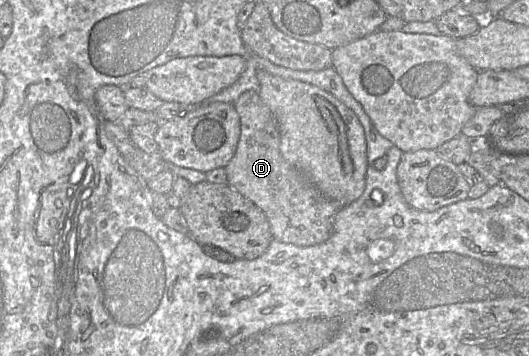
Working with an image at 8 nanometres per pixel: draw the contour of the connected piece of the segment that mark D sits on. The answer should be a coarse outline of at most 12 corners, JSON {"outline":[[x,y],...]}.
{"outline":[[258,91],[233,105],[240,138],[227,184],[274,240],[325,242],[343,206],[283,158]]}

